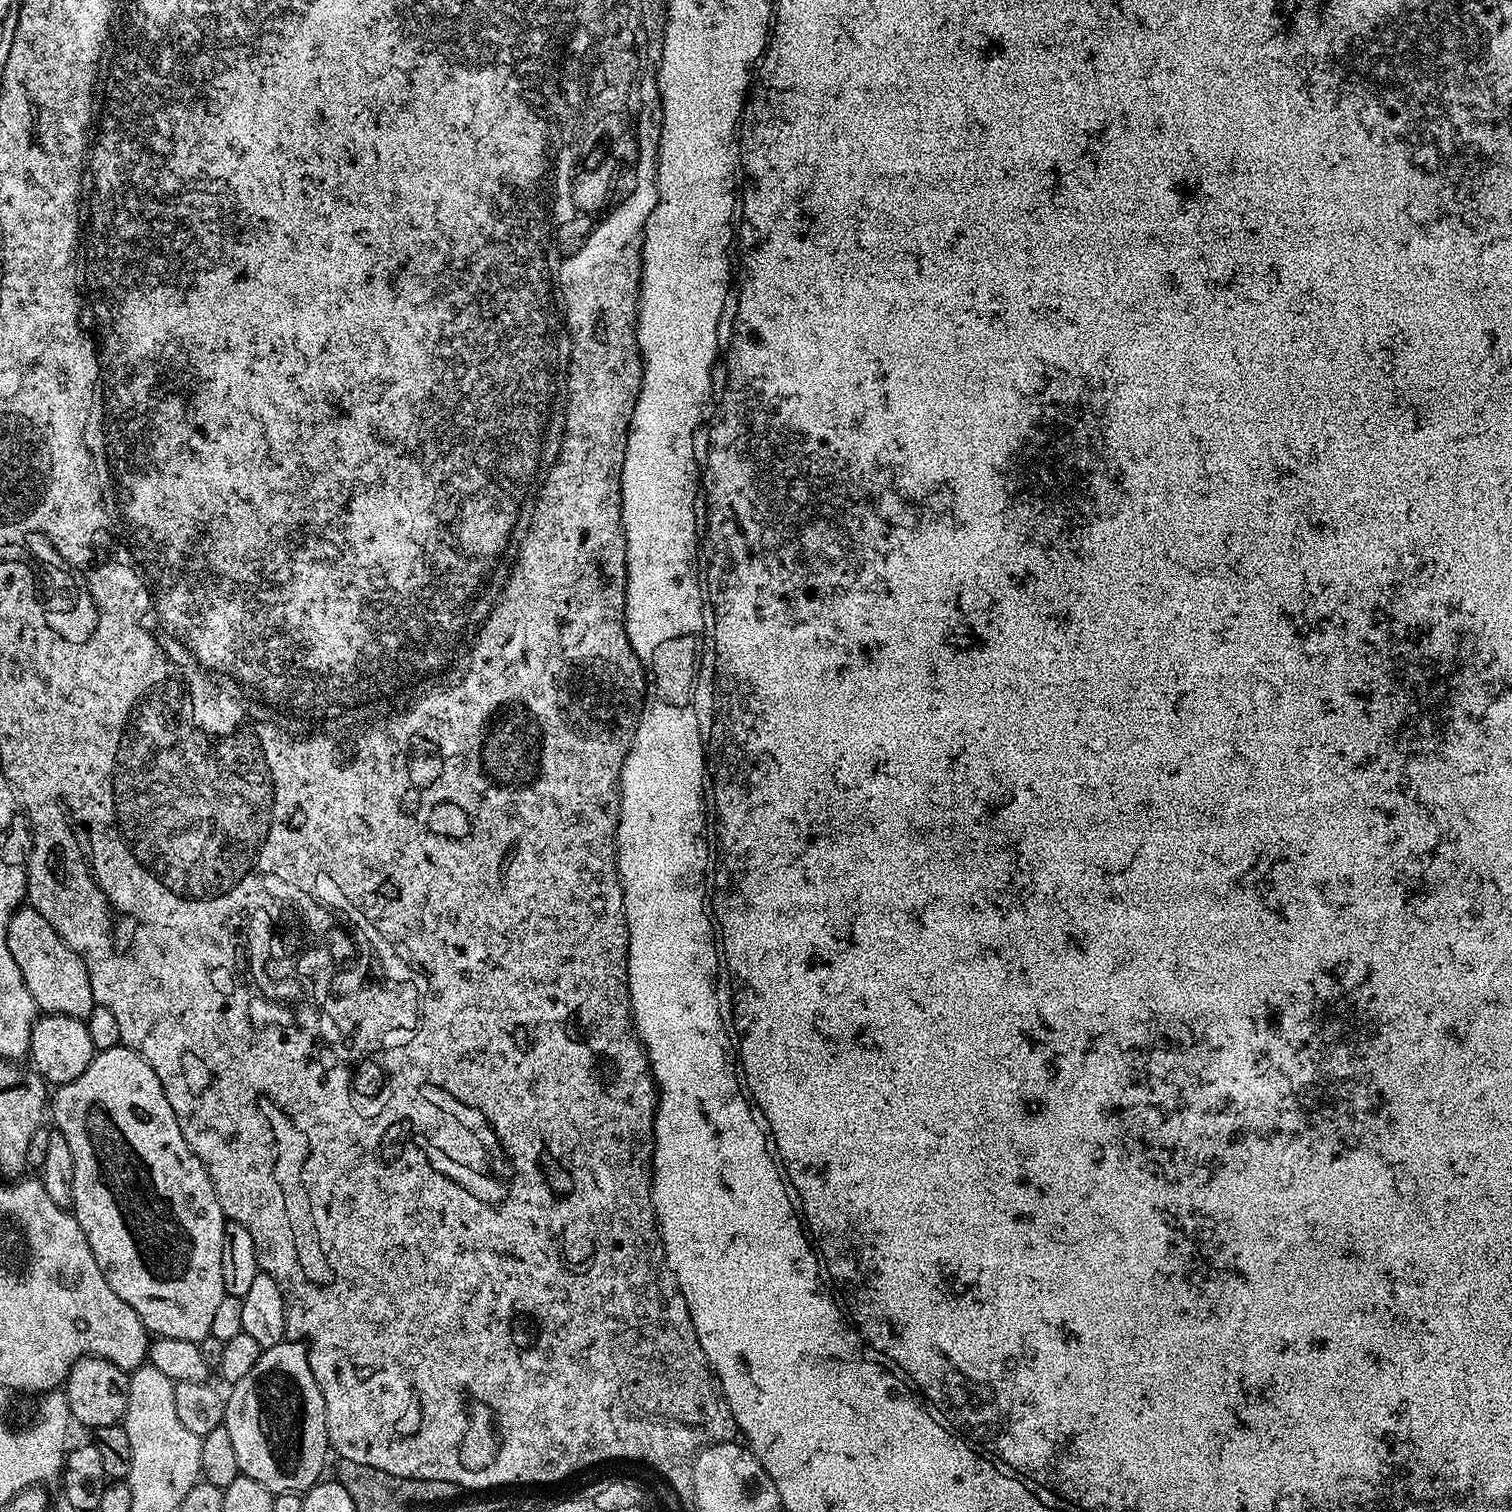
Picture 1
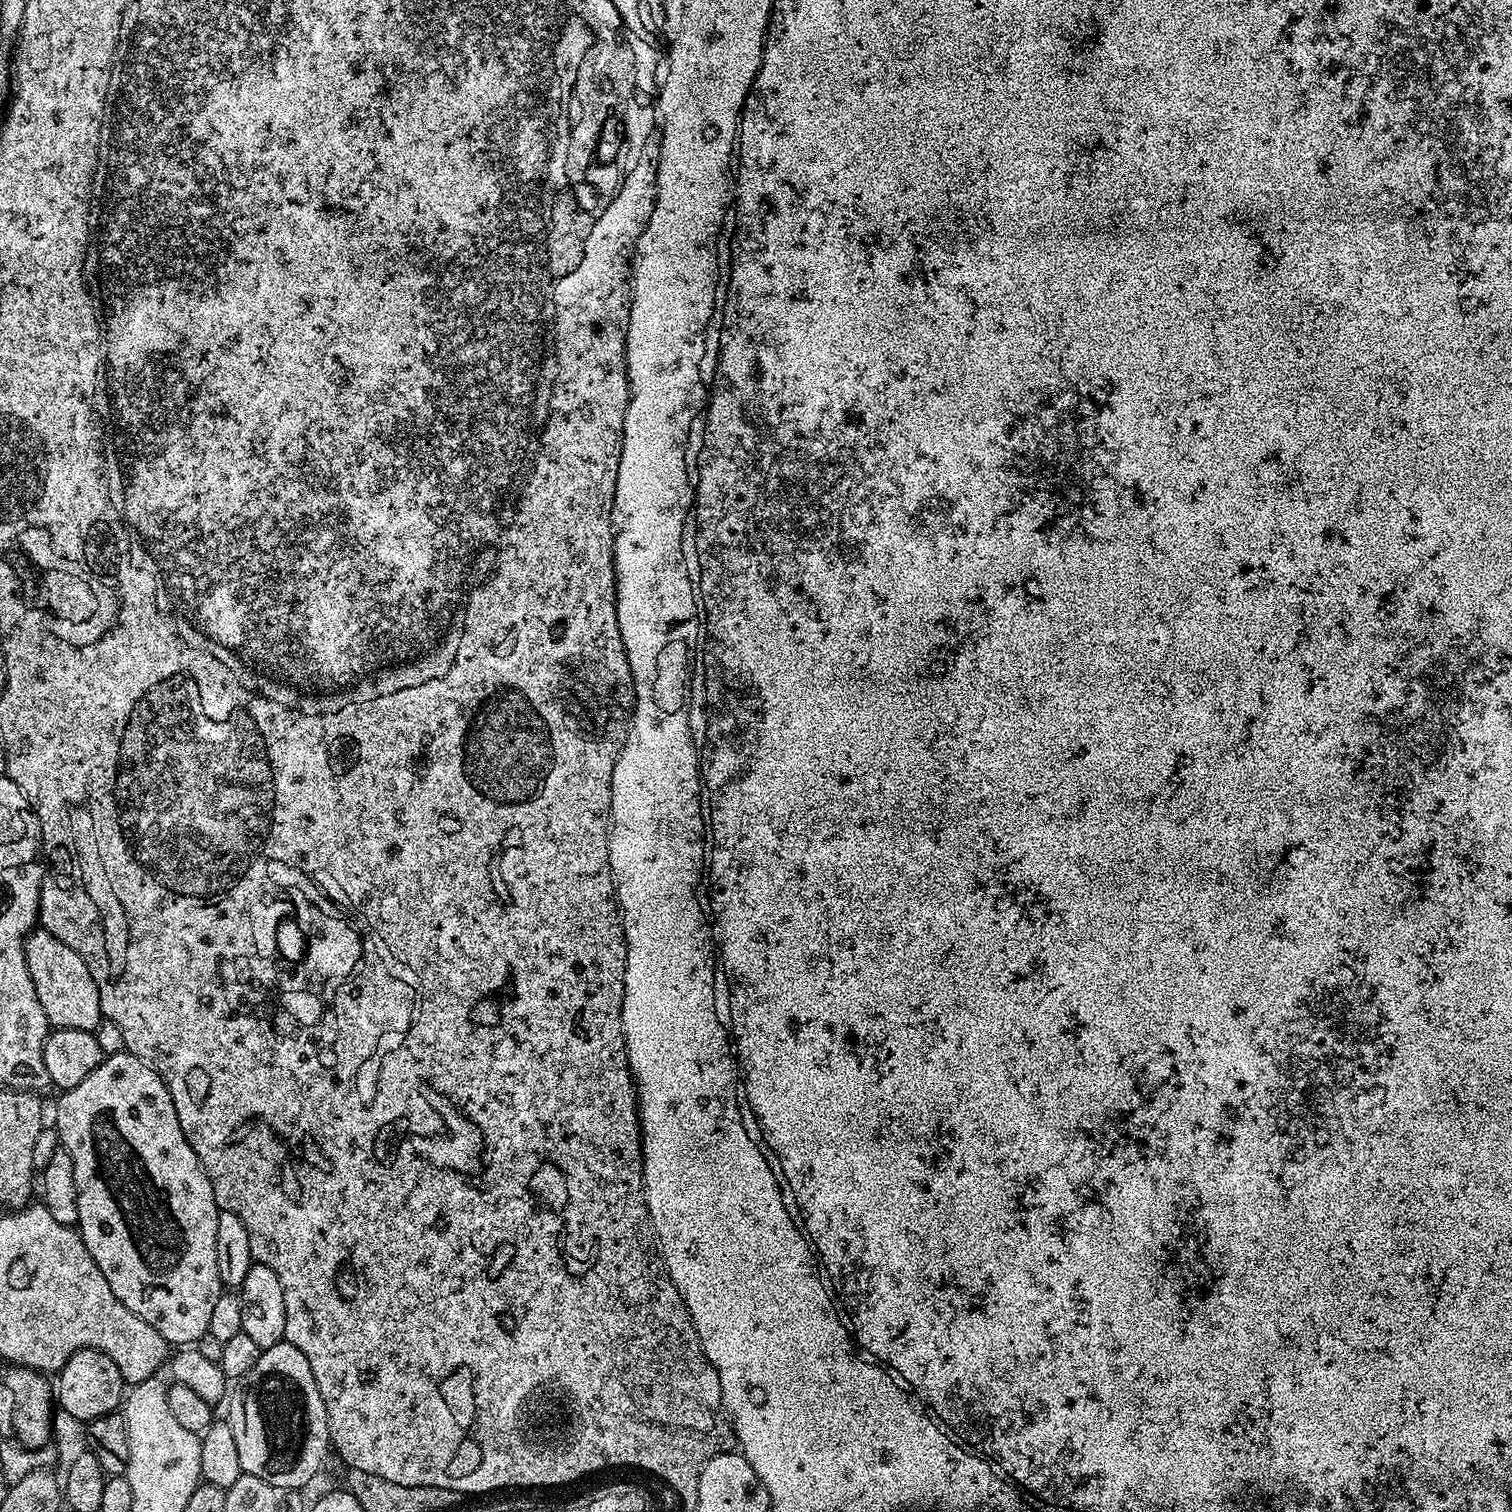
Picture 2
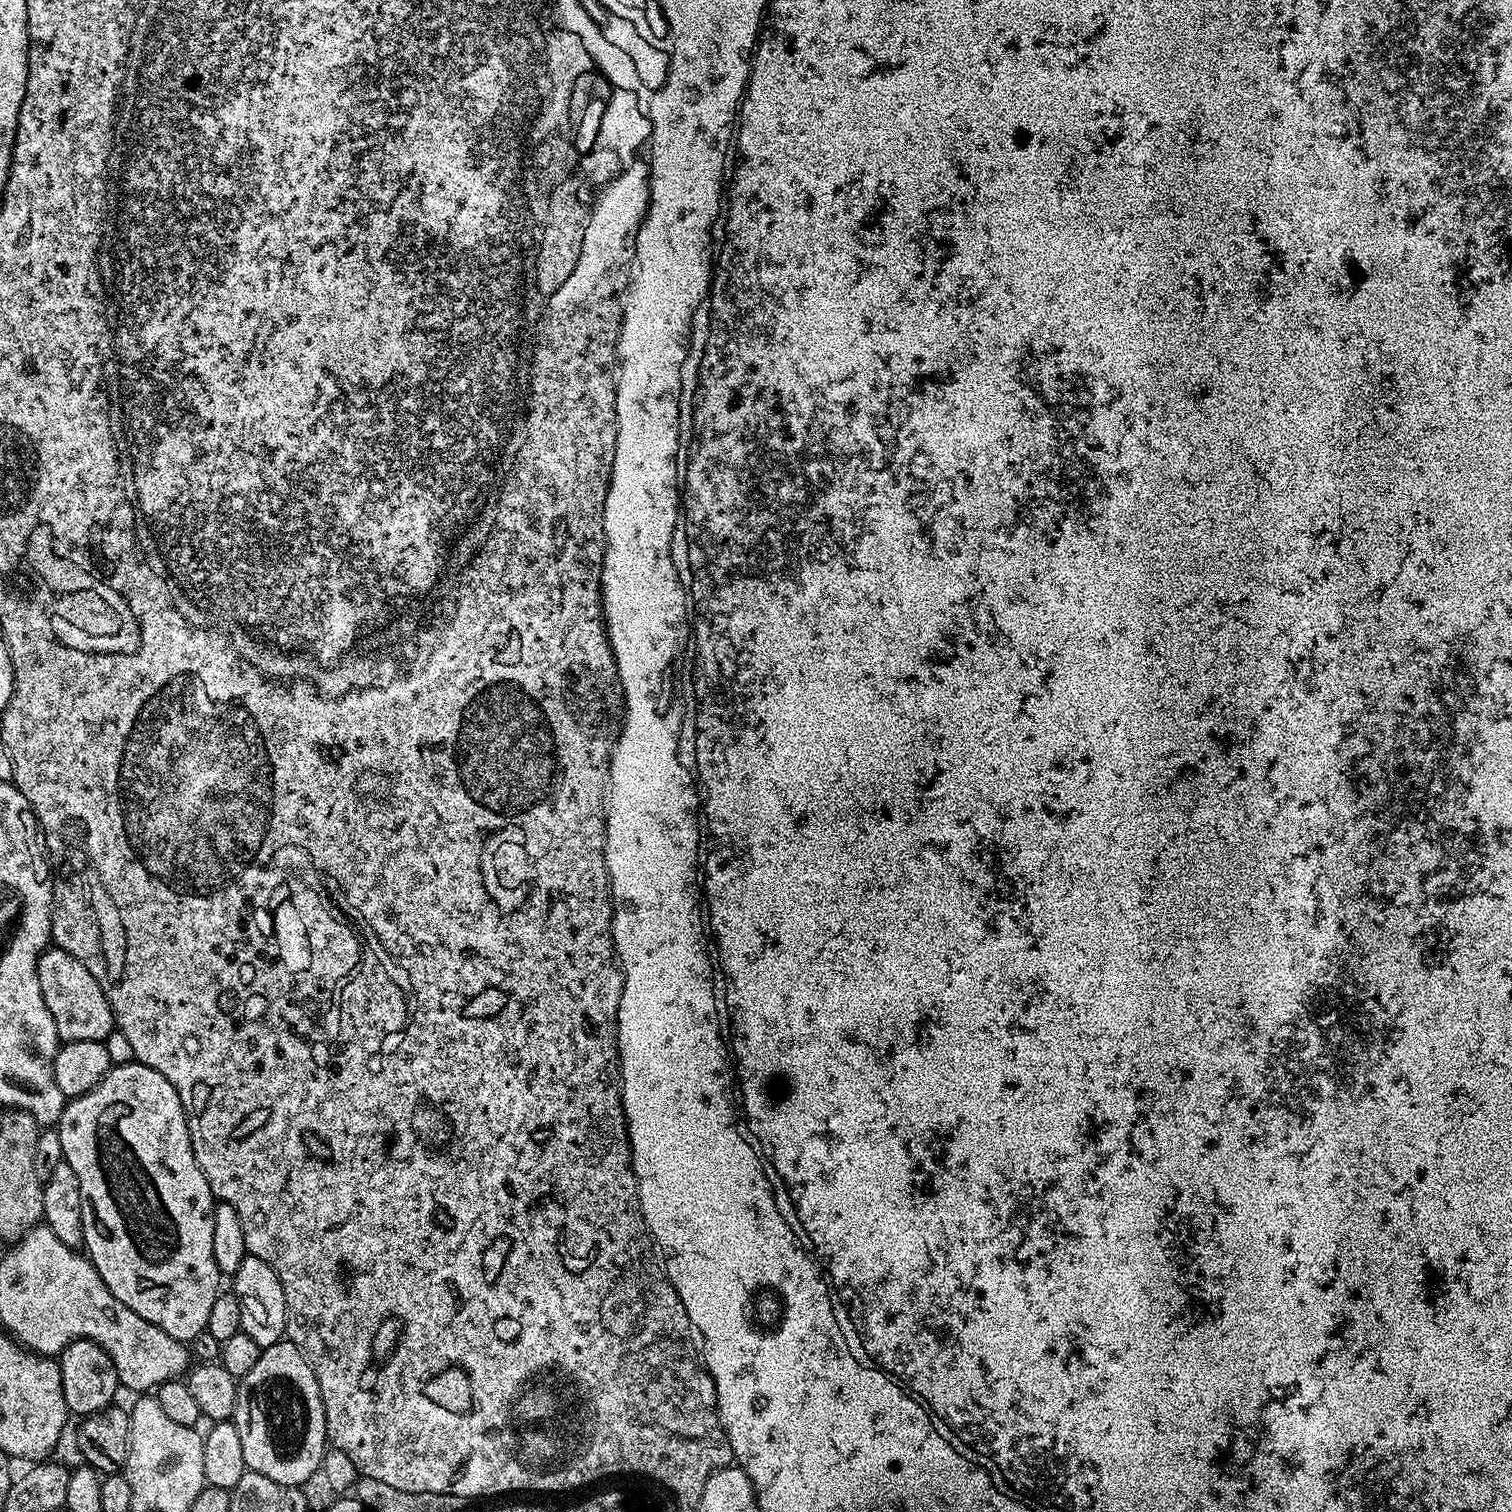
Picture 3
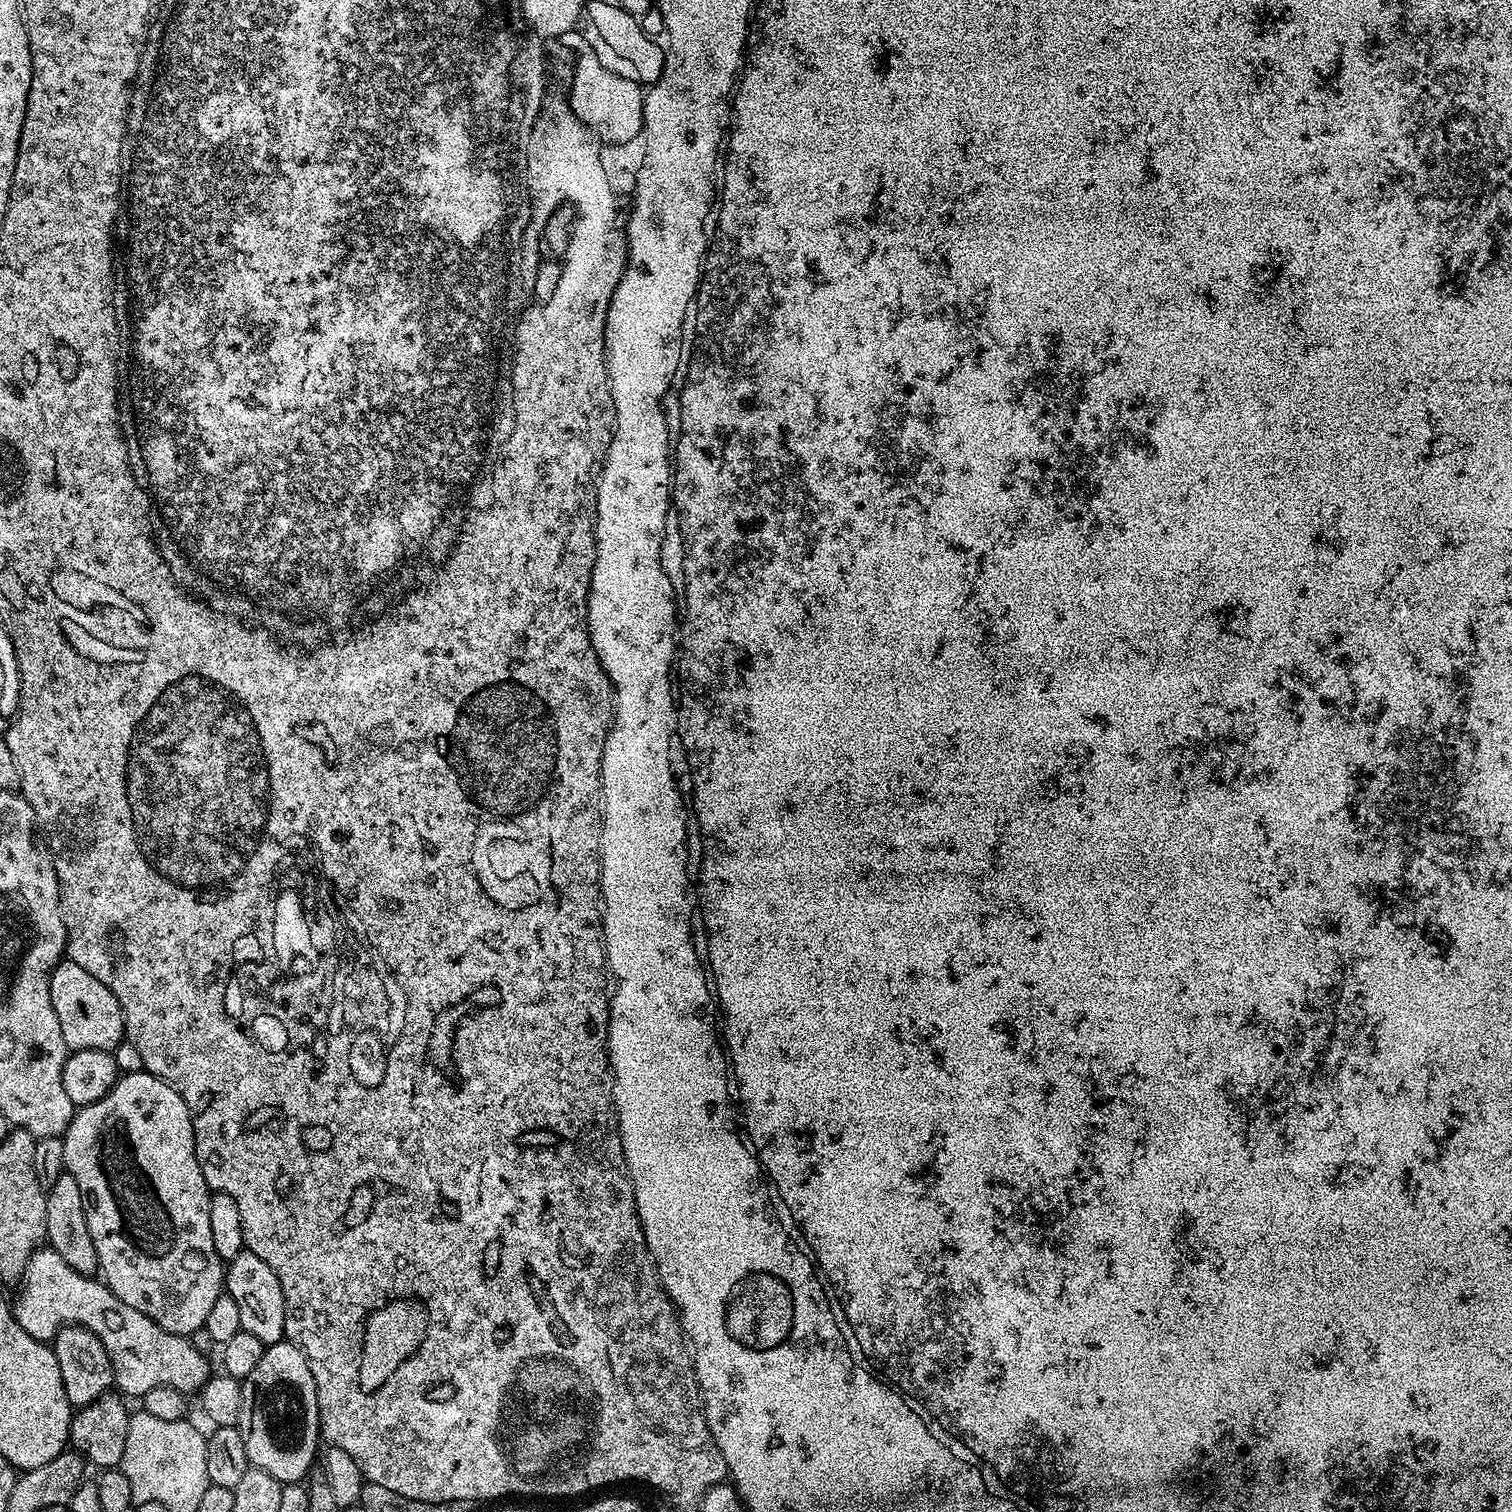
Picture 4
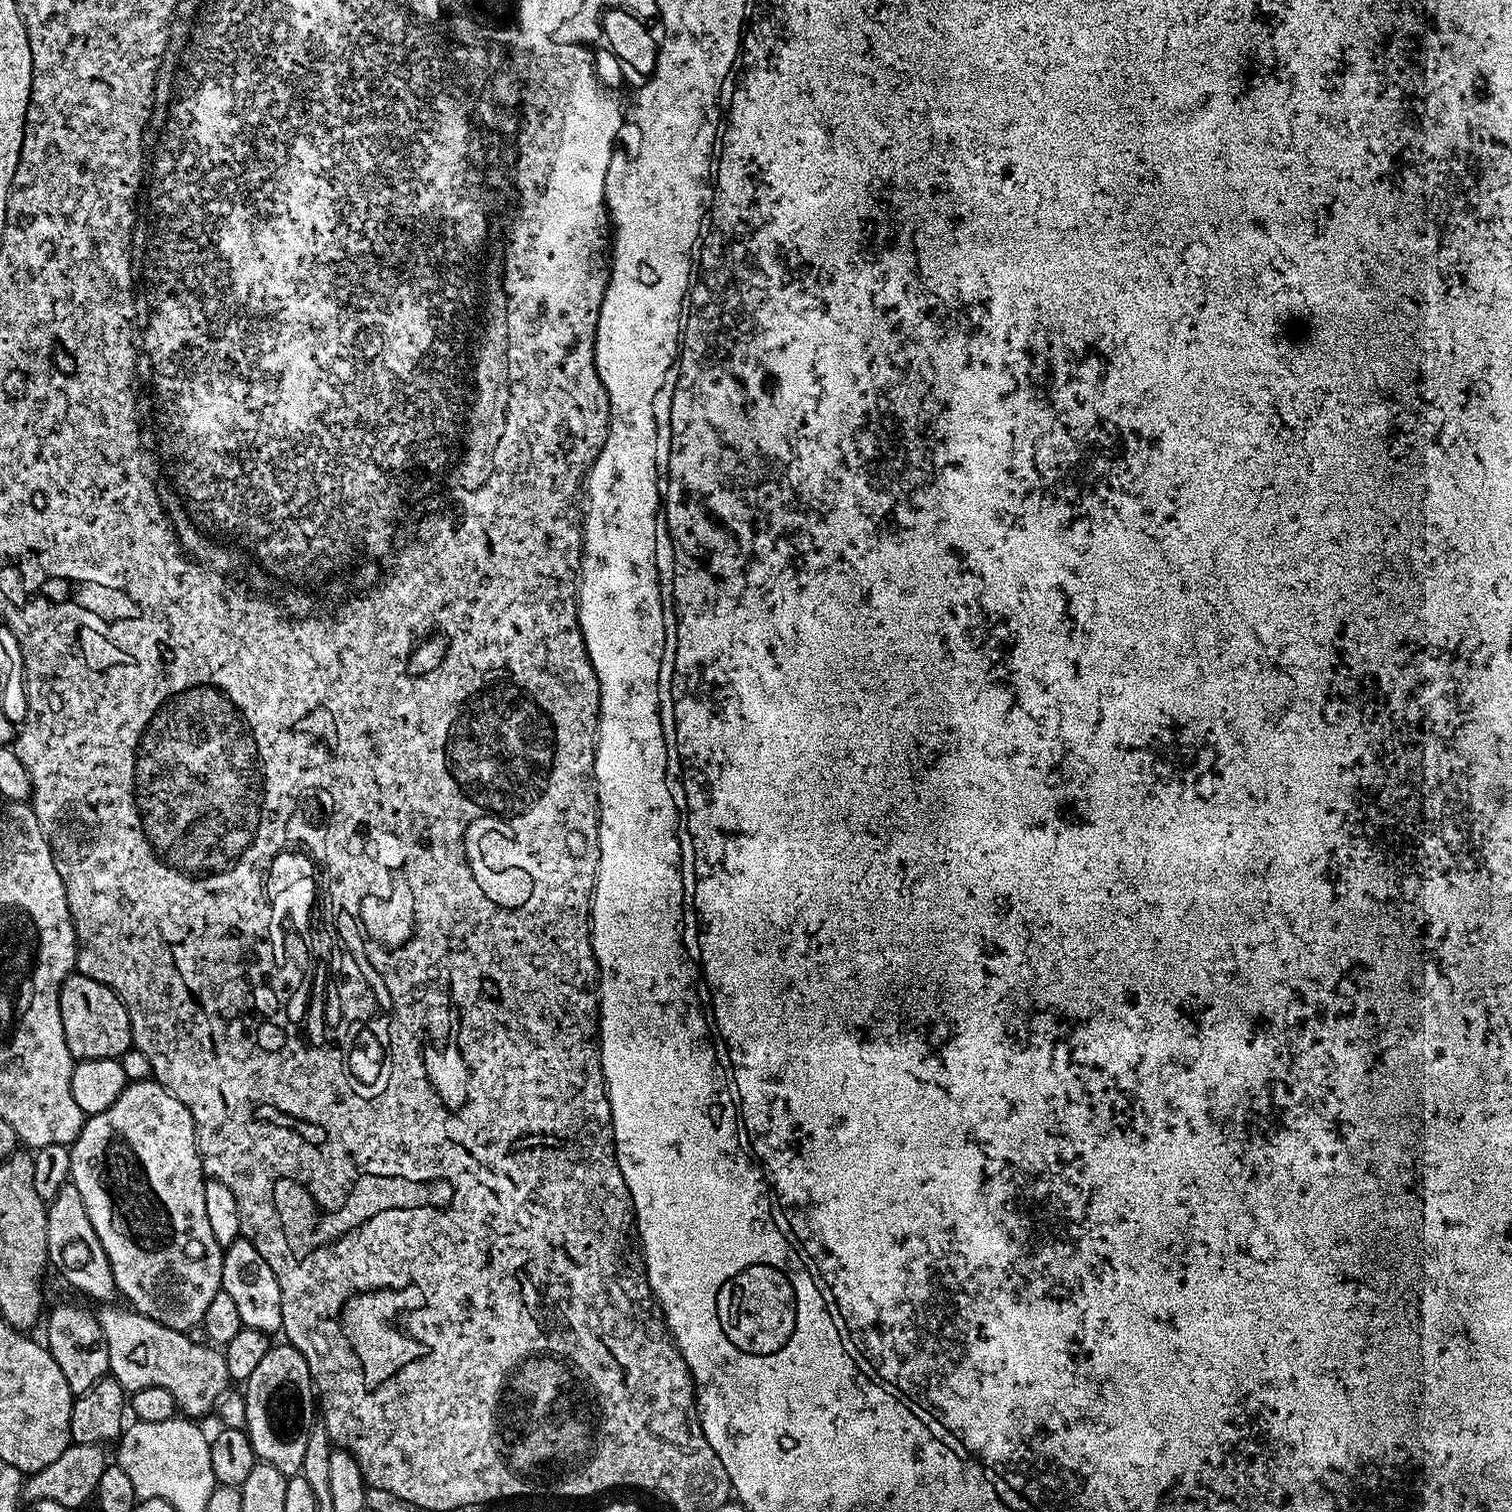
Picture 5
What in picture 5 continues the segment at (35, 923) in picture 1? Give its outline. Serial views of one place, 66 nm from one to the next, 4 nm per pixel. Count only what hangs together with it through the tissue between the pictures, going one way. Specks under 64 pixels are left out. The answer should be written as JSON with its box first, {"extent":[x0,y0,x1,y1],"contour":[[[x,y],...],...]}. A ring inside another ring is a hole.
{"extent":[60,974,133,1061],"contour":[[[79,974],[67,976],[60,988],[60,1013],[62,1034],[66,1034],[66,1046],[73,1061],[110,1058],[119,1060],[133,1047],[130,1014],[126,1006],[116,997],[116,992],[94,978]]]}

